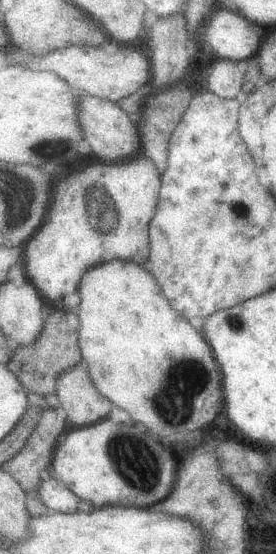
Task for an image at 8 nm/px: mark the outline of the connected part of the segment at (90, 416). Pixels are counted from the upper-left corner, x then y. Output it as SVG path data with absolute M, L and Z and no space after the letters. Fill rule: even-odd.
M78 365L76 369L66 371L58 381L56 395L62 403L62 411L68 413L68 425L98 425L108 419L116 405L104 397L104 393L100 393L86 365Z

